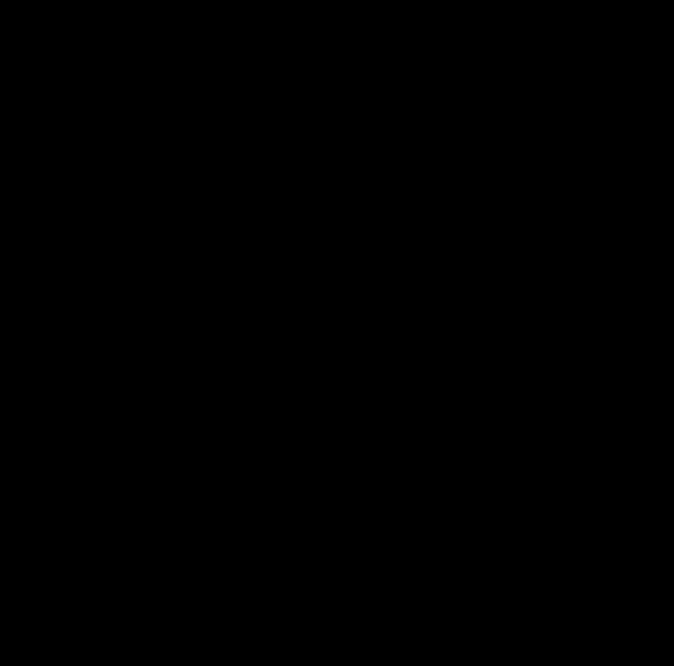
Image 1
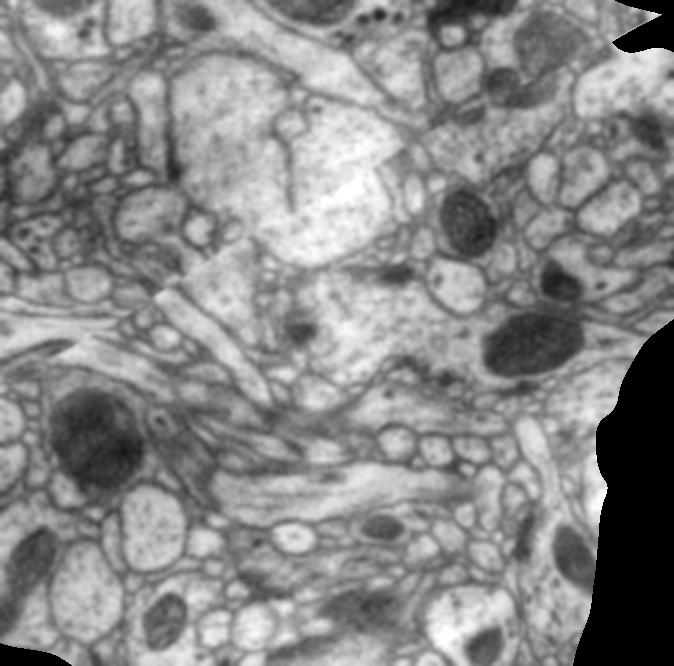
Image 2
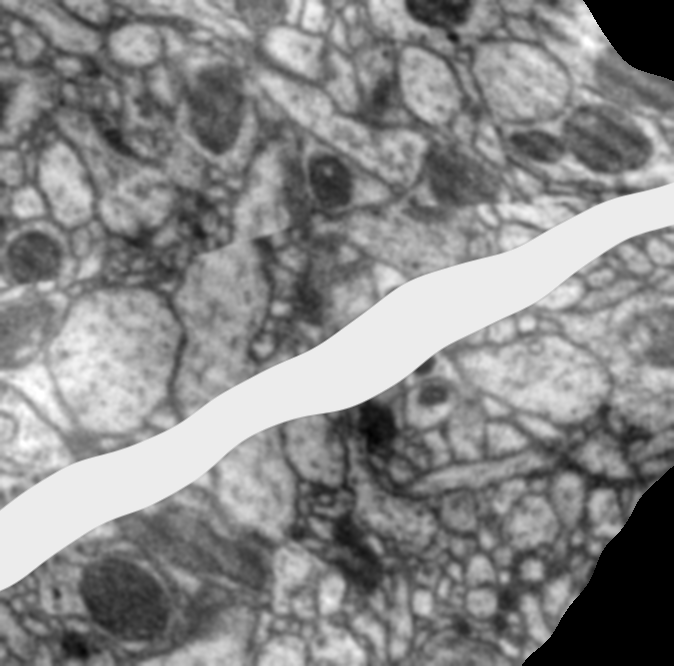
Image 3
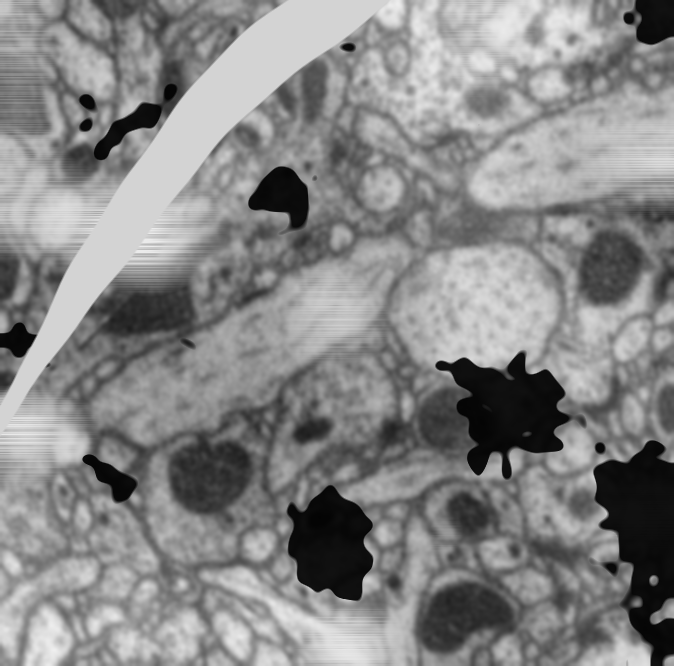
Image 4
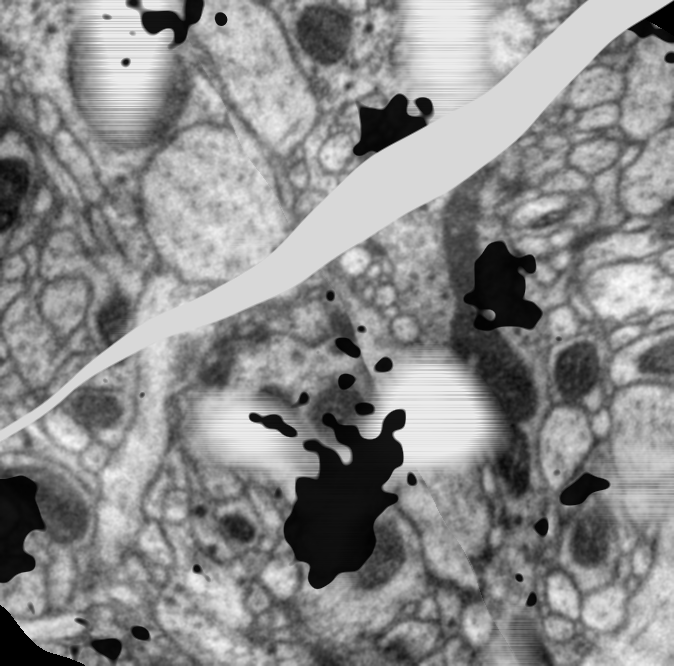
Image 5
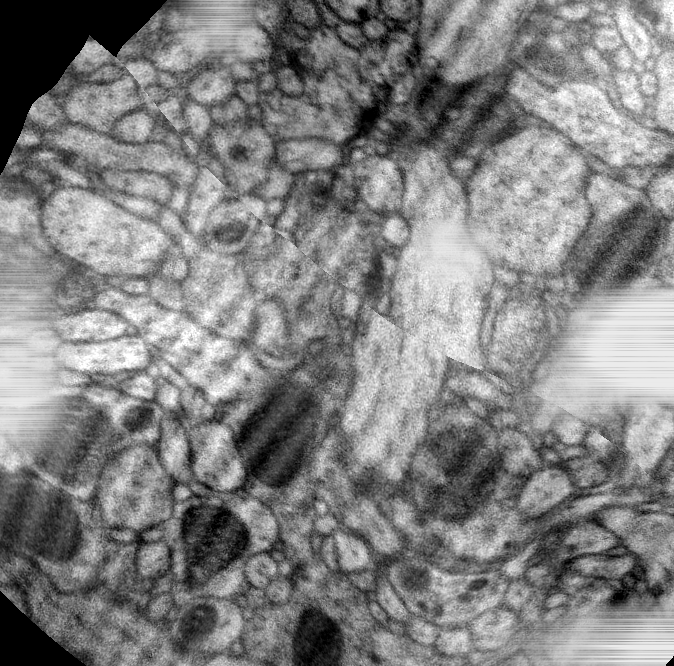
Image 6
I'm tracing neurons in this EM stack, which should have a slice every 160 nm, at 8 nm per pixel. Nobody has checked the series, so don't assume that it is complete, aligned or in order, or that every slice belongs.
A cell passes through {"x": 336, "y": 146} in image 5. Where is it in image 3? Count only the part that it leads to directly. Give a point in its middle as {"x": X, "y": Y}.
{"x": 314, "y": 450}

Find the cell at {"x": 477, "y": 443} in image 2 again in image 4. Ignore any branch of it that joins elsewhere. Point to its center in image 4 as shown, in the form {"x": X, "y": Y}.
{"x": 234, "y": 634}

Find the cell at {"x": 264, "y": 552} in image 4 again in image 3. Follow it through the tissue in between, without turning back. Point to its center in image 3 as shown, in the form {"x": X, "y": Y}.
{"x": 133, "y": 46}

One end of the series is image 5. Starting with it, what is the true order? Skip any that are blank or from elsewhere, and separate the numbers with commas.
5, 4, 6, 3, 2

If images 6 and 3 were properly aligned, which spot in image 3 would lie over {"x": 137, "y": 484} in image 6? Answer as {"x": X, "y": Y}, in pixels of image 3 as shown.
{"x": 514, "y": 81}

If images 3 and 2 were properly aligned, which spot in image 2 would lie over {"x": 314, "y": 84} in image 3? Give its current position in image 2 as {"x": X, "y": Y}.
{"x": 270, "y": 490}

